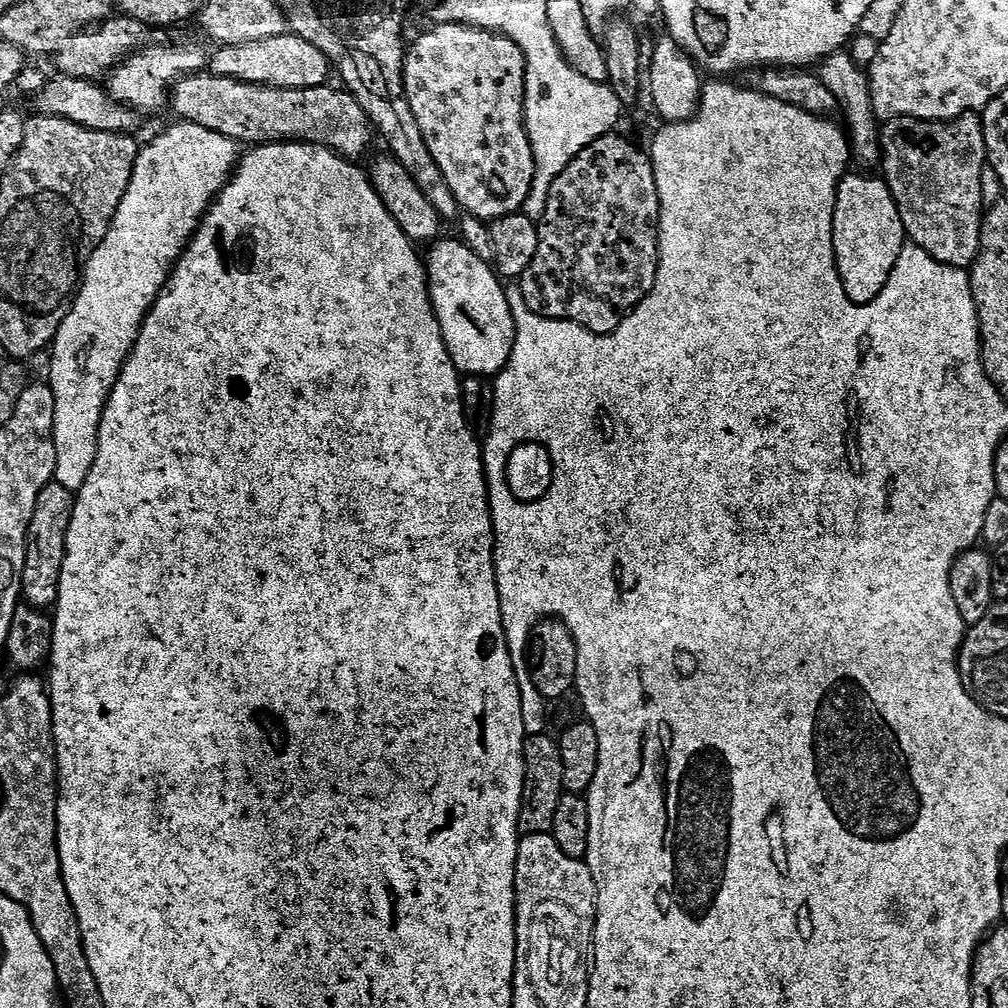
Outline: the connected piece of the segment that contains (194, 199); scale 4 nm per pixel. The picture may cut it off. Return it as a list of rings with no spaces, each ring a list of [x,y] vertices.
[[[181,120],[174,123],[176,124],[160,133],[152,142],[141,147],[126,194],[115,211],[106,238],[92,251],[92,257],[84,265],[80,287],[75,293],[72,307],[68,309],[66,318],[61,322],[58,334],[50,345],[52,369],[49,370],[47,379],[54,394],[54,480],[74,494],[82,490],[86,474],[90,474],[90,466],[94,466],[104,407],[125,360],[132,352],[140,327],[160,295],[169,273],[199,227],[200,219],[215,195],[228,183],[239,163],[240,146],[236,141],[194,123]]]

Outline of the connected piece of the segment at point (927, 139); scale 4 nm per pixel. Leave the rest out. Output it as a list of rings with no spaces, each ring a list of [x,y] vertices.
[[[968,112],[959,116],[957,120],[919,120],[913,116],[899,116],[887,121],[880,129],[880,151],[882,153],[882,179],[892,191],[894,202],[897,204],[898,213],[901,214],[902,226],[907,232],[907,239],[926,250],[938,262],[949,264],[955,268],[971,269],[976,255],[980,252],[980,225],[982,213],[986,208],[984,200],[984,172],[986,176],[986,153],[984,150],[984,122],[977,113]]]

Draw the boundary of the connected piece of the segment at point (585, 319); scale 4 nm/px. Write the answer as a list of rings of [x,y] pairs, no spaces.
[[[616,135],[600,136],[594,142],[587,144],[570,162],[570,166],[566,166],[566,170],[562,170],[562,174],[558,174],[558,178],[552,180],[552,185],[546,190],[546,199],[543,201],[543,204],[545,203],[544,217],[539,217],[538,220],[540,229],[538,254],[534,254],[534,262],[530,262],[528,269],[518,278],[522,298],[534,314],[549,316],[555,320],[569,320],[580,324],[583,328],[589,328],[591,332],[596,332],[600,336],[606,336],[615,330],[621,320],[642,302],[644,295],[654,286],[654,278],[660,261],[660,203],[651,159],[645,153],[643,156],[626,137]]]

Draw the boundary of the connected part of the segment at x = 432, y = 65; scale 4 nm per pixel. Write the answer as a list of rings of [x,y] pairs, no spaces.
[[[441,24],[424,32],[416,41],[407,45],[404,54],[404,97],[410,102],[410,110],[414,110],[414,118],[418,118],[418,130],[422,130],[422,138],[434,154],[434,162],[438,162],[438,170],[442,170],[442,178],[446,178],[446,186],[454,194],[461,209],[469,216],[491,222],[519,213],[525,207],[526,194],[530,192],[534,176],[534,156],[530,146],[528,132],[524,128],[524,55],[520,47],[510,38],[501,36],[498,32],[488,32],[485,28],[471,28],[465,24]]]

